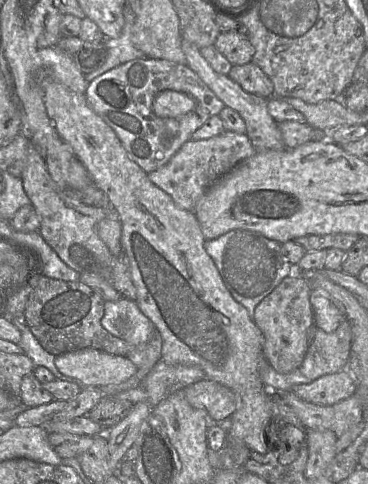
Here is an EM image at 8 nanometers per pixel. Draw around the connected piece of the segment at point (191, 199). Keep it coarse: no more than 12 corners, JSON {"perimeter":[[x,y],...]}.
{"perimeter":[[225,130],[185,142],[147,175],[193,212],[213,182],[255,153]]}

